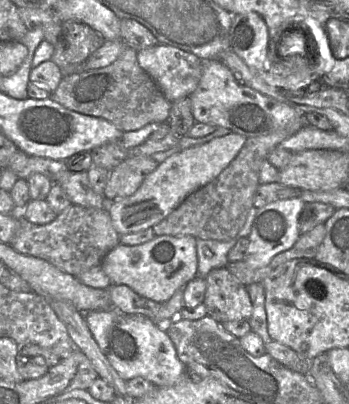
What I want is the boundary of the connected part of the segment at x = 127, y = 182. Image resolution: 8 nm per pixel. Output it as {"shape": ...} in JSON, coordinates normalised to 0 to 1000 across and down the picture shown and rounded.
{"shape":[[[370,386],[318,421],[298,488],[307,500],[378,483],[456,406],[433,386]]]}

